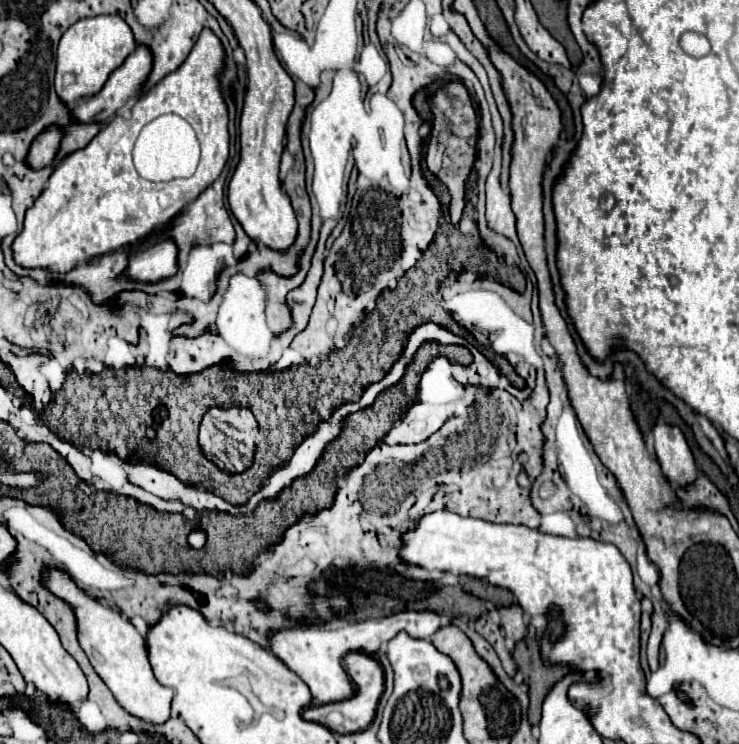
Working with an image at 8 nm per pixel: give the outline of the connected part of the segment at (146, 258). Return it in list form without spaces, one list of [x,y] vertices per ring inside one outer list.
[[[161,239],[155,245],[137,249],[129,257],[123,277],[137,283],[159,283],[171,279],[179,269],[177,255],[177,243],[173,239]]]

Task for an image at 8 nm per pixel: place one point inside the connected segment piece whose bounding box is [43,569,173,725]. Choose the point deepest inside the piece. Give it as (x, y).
(118, 653)

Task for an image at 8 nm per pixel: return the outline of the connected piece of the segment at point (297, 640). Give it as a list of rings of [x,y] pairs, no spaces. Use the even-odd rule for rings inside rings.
[[[409,611],[409,613],[397,613],[397,615],[391,615],[391,617],[385,617],[381,621],[377,619],[365,619],[365,621],[357,621],[357,623],[343,623],[343,625],[337,625],[337,627],[299,627],[299,629],[285,629],[285,631],[277,631],[271,635],[271,651],[291,669],[295,671],[311,689],[311,695],[313,695],[313,701],[315,705],[325,705],[325,703],[333,703],[333,701],[343,701],[343,699],[349,699],[353,695],[353,683],[343,667],[343,657],[347,653],[365,653],[365,655],[375,655],[379,653],[379,649],[383,645],[389,643],[389,639],[393,639],[399,631],[407,631],[413,639],[431,639],[435,635],[435,631],[441,627],[439,623],[439,615],[435,613],[415,613],[415,611]]]

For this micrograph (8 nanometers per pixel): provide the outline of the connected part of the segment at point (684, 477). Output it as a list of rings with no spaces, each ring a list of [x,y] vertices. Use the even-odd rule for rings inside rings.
[[[657,423],[653,427],[653,447],[663,473],[675,485],[691,483],[697,477],[691,449],[679,427]]]

